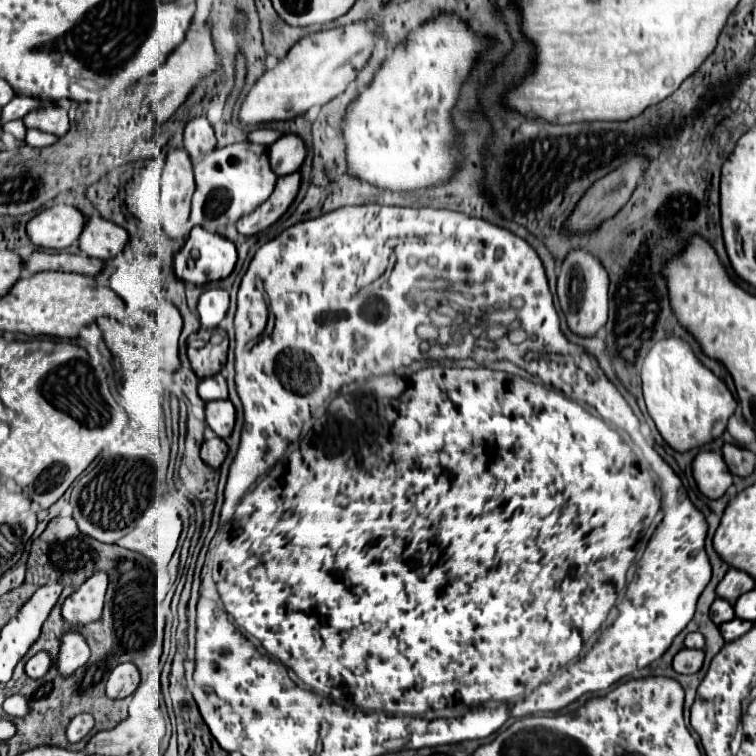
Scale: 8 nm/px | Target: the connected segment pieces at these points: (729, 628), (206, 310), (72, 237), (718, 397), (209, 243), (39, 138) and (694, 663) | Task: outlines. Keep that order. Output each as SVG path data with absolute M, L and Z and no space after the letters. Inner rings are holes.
M731 619L731 621L723 623L723 625L719 625L721 635L723 635L725 641L735 641L735 639L739 639L739 637L745 635L751 627L753 627L753 623L751 623L751 621L743 621L743 619Z
M209 289L199 297L199 319L205 329L213 329L221 323L229 307L229 293L225 289Z
M55 205L27 223L29 239L45 249L67 249L79 239L87 217L73 205Z
M677 337L655 343L643 363L641 379L647 413L655 421L661 437L677 453L685 453L719 439L727 427L729 417L737 409L737 401L733 399L727 385L707 367L703 367L701 361L693 355L691 347Z
M195 227L175 255L175 273L187 283L205 285L209 281L225 279L235 263L237 249L229 239L209 233L203 227Z
M37 129L27 131L27 137L25 137L25 143L27 143L29 147L39 147L39 149L49 147L49 145L53 145L55 141L57 141L55 135L51 135L51 133L43 133L43 131L37 131Z
M683 647L675 657L673 657L673 669L683 675L697 673L703 665L703 651L701 649L687 649Z

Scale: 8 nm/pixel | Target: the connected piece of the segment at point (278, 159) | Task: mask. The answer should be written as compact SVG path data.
M293 133L279 137L269 149L271 169L279 177L299 171L305 157L307 157L307 145L299 135L293 135Z

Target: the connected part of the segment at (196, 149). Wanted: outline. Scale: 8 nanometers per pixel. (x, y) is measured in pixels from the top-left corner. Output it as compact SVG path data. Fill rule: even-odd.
M195 117L185 127L185 151L191 159L207 155L217 147L217 139L213 127L205 117Z

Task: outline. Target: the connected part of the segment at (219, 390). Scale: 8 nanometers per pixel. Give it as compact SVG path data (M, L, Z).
M223 375L207 377L199 383L199 397L203 401L215 401L215 399L227 399L227 383Z

